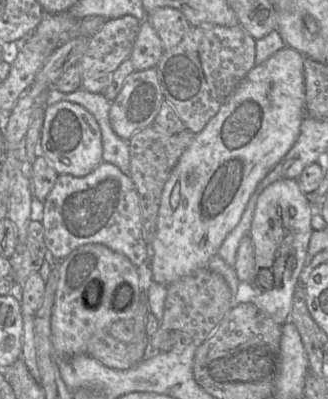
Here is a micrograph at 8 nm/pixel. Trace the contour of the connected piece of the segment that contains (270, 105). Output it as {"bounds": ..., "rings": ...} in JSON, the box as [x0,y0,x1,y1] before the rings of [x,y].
{"bounds":[150,46,305,286],"rings":[[[285,46],[263,63],[255,65],[234,89],[234,91],[229,95],[229,97],[220,107],[217,114],[209,120],[205,128],[194,136],[190,145],[181,155],[178,163],[174,167],[169,179],[165,184],[158,213],[157,232],[152,244],[150,245],[152,279],[155,282],[164,286],[169,286],[176,280],[190,274],[191,272],[203,267],[207,267],[209,261],[215,255],[218,255],[219,249],[227,235],[239,223],[246,205],[260,181],[294,145],[300,132],[300,125],[305,117],[304,58],[305,56],[303,56],[297,50]]]}

